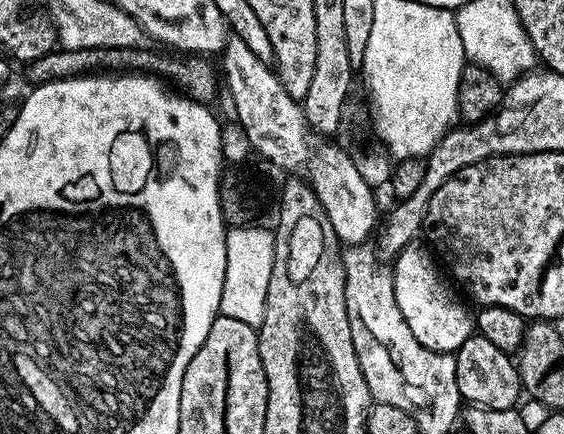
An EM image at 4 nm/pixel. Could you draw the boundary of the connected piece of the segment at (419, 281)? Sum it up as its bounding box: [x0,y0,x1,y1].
[392,242,476,354]

